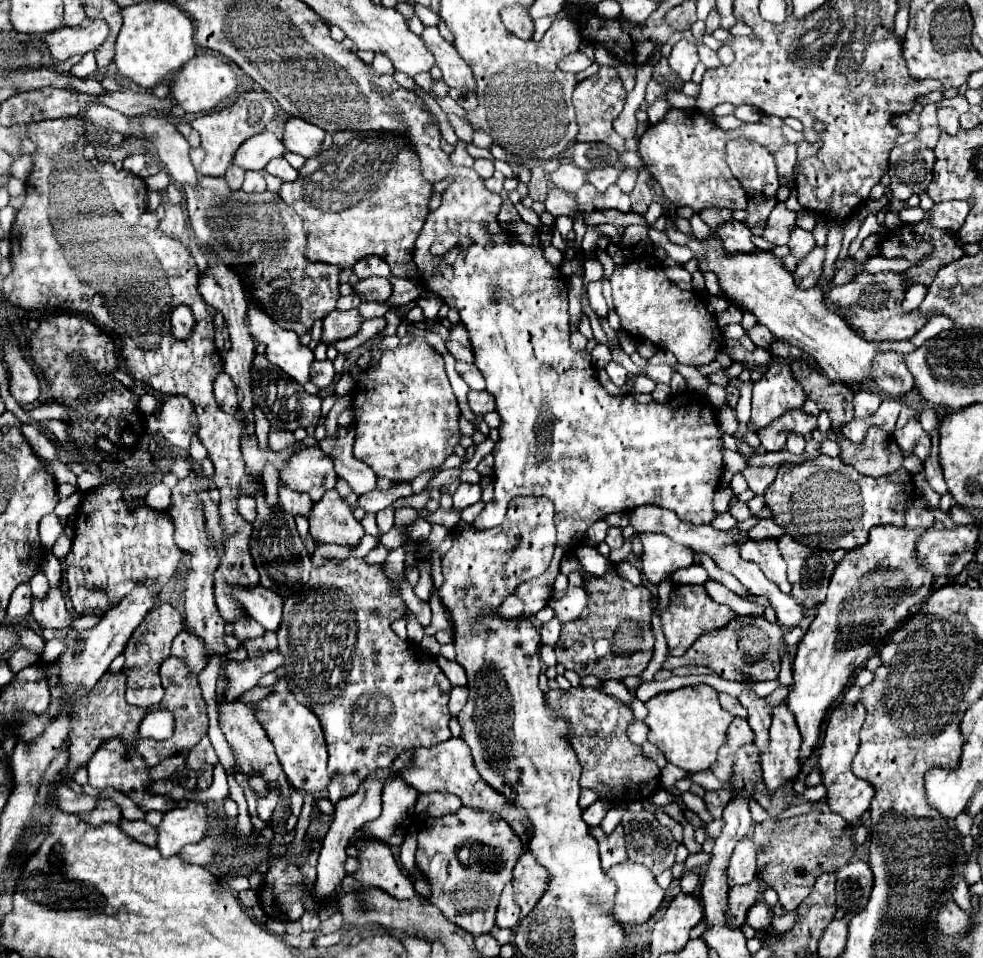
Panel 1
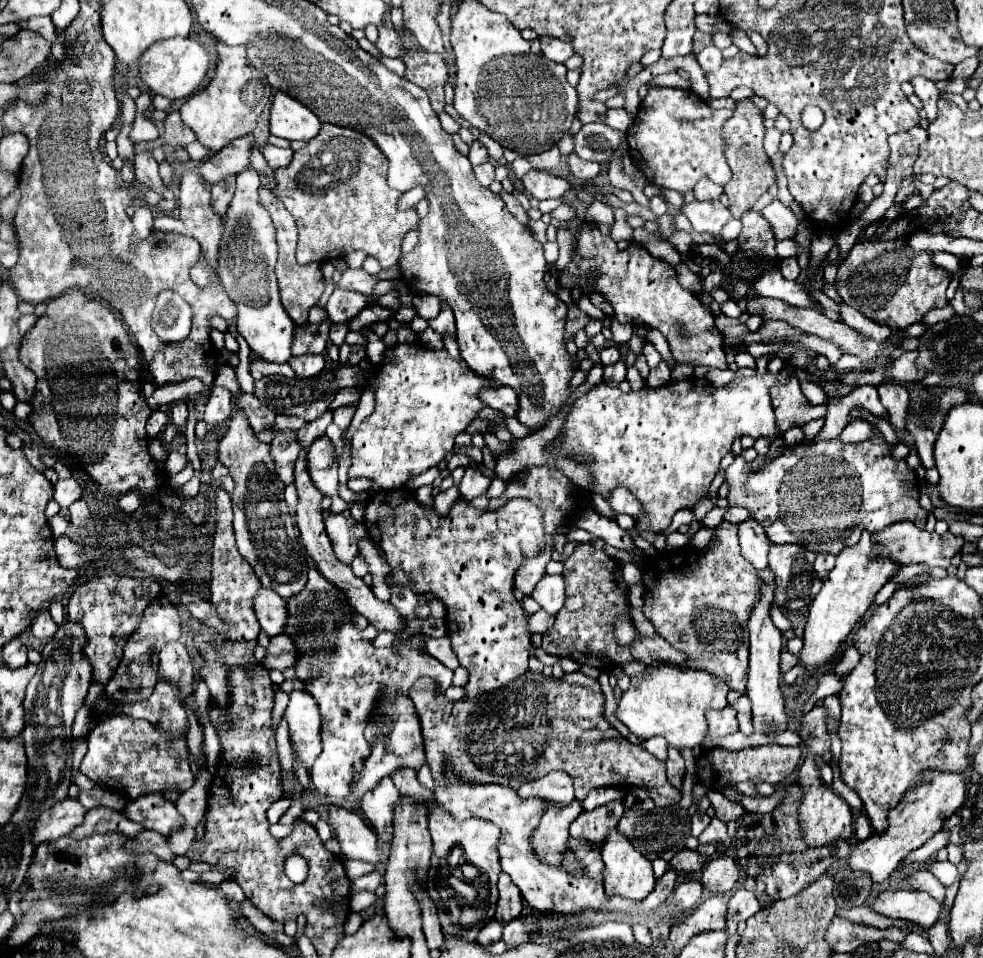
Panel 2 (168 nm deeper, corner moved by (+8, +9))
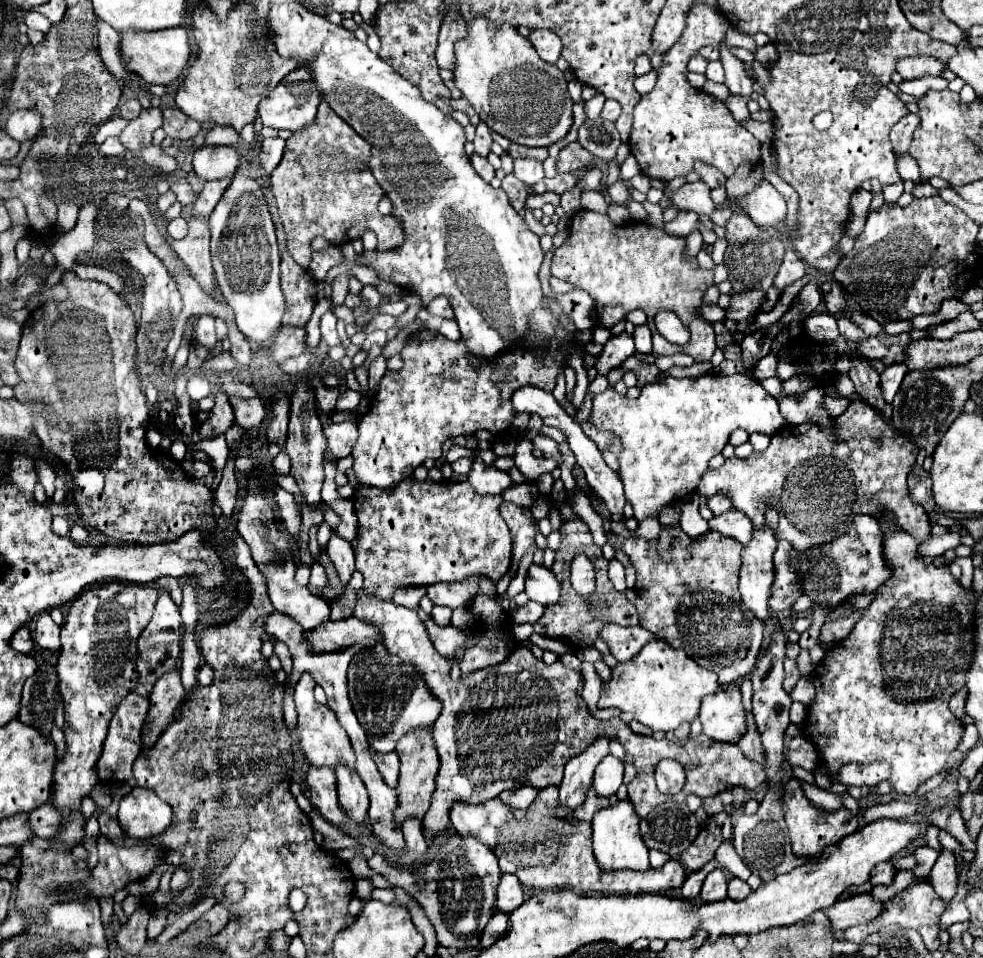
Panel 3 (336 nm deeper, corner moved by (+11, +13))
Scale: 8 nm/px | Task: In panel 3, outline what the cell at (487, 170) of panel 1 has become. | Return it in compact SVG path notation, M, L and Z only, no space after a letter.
M480 123L476 127L476 137L474 137L474 153L476 155L482 155L482 157L488 157L490 153L490 145L492 145L492 137L490 137L490 129Z

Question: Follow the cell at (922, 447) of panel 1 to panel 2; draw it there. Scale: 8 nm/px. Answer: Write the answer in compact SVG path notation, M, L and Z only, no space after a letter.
M889 383L879 387L879 397L883 407L889 411L889 423L897 429L905 427L905 417L907 417L907 405L909 405L909 393L903 385L899 383Z

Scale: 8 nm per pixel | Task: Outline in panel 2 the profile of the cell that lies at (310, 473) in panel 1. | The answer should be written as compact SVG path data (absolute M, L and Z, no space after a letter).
M319 437L317 441L313 441L307 455L307 467L315 487L323 495L331 495L331 510L334 513L341 513L348 509L349 504L338 495L337 455L335 455L335 445L331 443L329 437Z

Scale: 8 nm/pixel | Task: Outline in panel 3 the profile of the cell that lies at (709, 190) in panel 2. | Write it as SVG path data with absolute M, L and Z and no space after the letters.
M696 163L696 171L698 171L698 175L700 175L700 181L704 181L710 189L720 187L720 185L726 183L726 177L720 175L720 171L716 171L714 167L708 167L708 165L704 165L704 163Z

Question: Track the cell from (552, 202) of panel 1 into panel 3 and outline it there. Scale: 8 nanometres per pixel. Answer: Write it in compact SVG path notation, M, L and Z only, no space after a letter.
M516 159L514 175L526 185L536 185L540 179L544 179L544 169L542 163L536 163L534 159Z

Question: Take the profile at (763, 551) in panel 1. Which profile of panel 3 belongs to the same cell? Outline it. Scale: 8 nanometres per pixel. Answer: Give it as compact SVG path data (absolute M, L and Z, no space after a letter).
M736 509L722 513L722 515L716 515L708 523L710 523L712 531L720 531L722 535L728 535L728 537L740 541L744 547L748 547L750 541L752 541L754 527L752 527L750 519Z

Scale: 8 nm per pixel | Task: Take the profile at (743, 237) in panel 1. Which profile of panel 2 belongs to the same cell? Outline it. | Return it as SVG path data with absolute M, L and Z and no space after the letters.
M693 201L683 205L681 213L691 221L695 231L713 235L719 235L721 227L731 219L729 209L721 201Z

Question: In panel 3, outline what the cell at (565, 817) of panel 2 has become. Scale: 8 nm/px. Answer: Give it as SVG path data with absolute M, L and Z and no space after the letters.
M600 737L596 739L586 751L582 751L576 759L570 759L566 763L564 779L560 783L560 807L568 807L570 811L576 811L584 799L588 789L592 787L592 775L596 765L606 757L608 751L608 739Z

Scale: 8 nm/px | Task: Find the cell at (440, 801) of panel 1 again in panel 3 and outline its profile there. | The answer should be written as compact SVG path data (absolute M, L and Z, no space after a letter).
M394 751L388 755L374 755L374 763L378 765L378 771L384 777L384 783L388 787L394 787L394 779L398 777L398 769L400 769L398 755Z

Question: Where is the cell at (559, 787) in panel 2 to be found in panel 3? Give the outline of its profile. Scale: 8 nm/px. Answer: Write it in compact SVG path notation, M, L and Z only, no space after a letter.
M520 787L520 789L512 789L512 791L504 791L500 795L500 799L514 809L526 809L534 801L536 793L538 793L536 787Z

